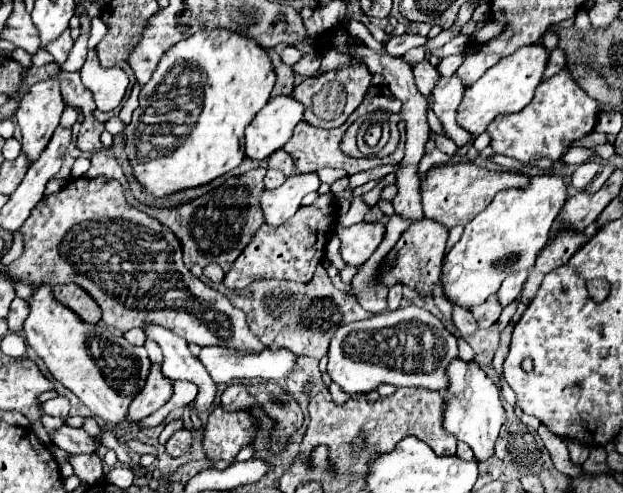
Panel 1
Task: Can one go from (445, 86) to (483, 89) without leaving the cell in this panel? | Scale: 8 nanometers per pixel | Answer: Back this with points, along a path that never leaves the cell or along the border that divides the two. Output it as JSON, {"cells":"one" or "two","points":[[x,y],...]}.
{"cells":"two","points":[[466,88],[463,95],[463,100],[461,101],[458,110],[458,122],[469,133],[472,134]]}

